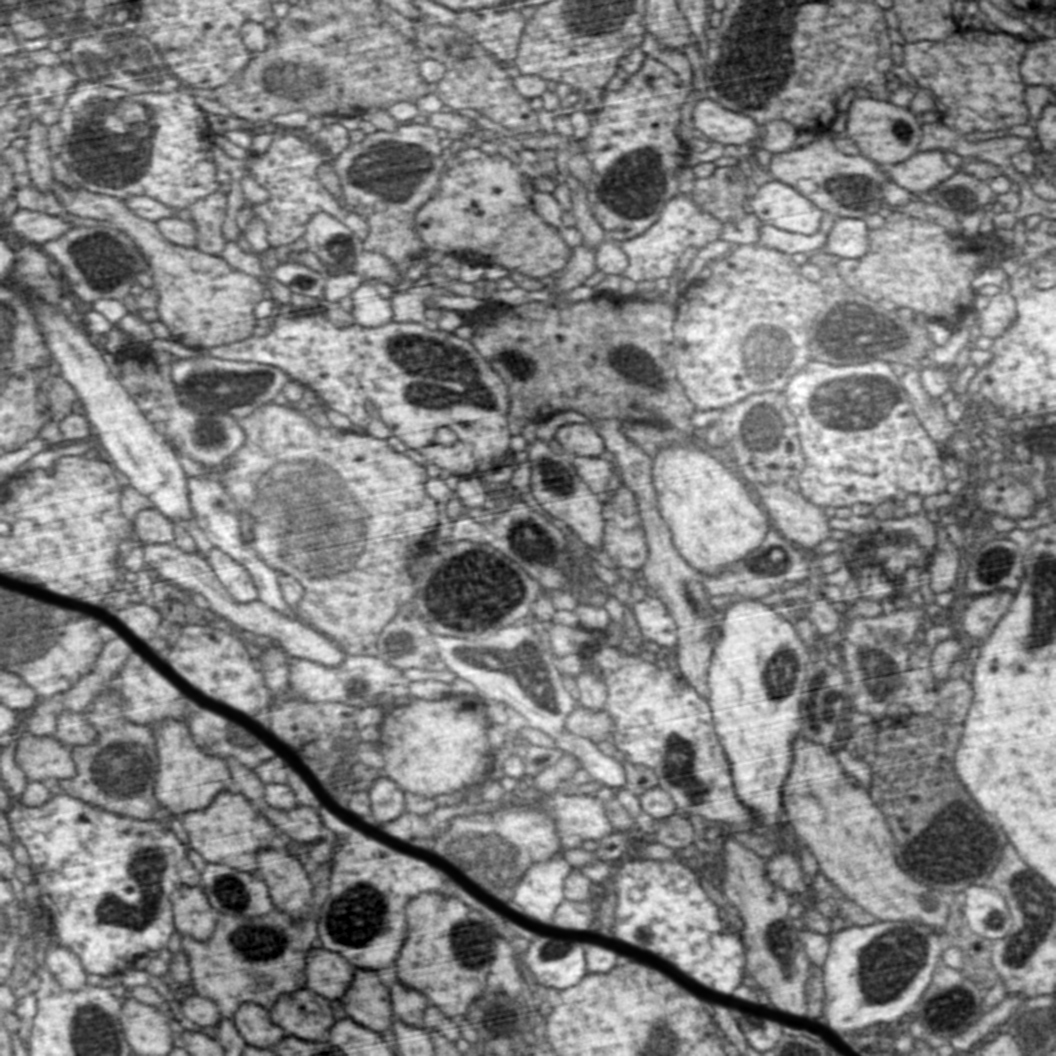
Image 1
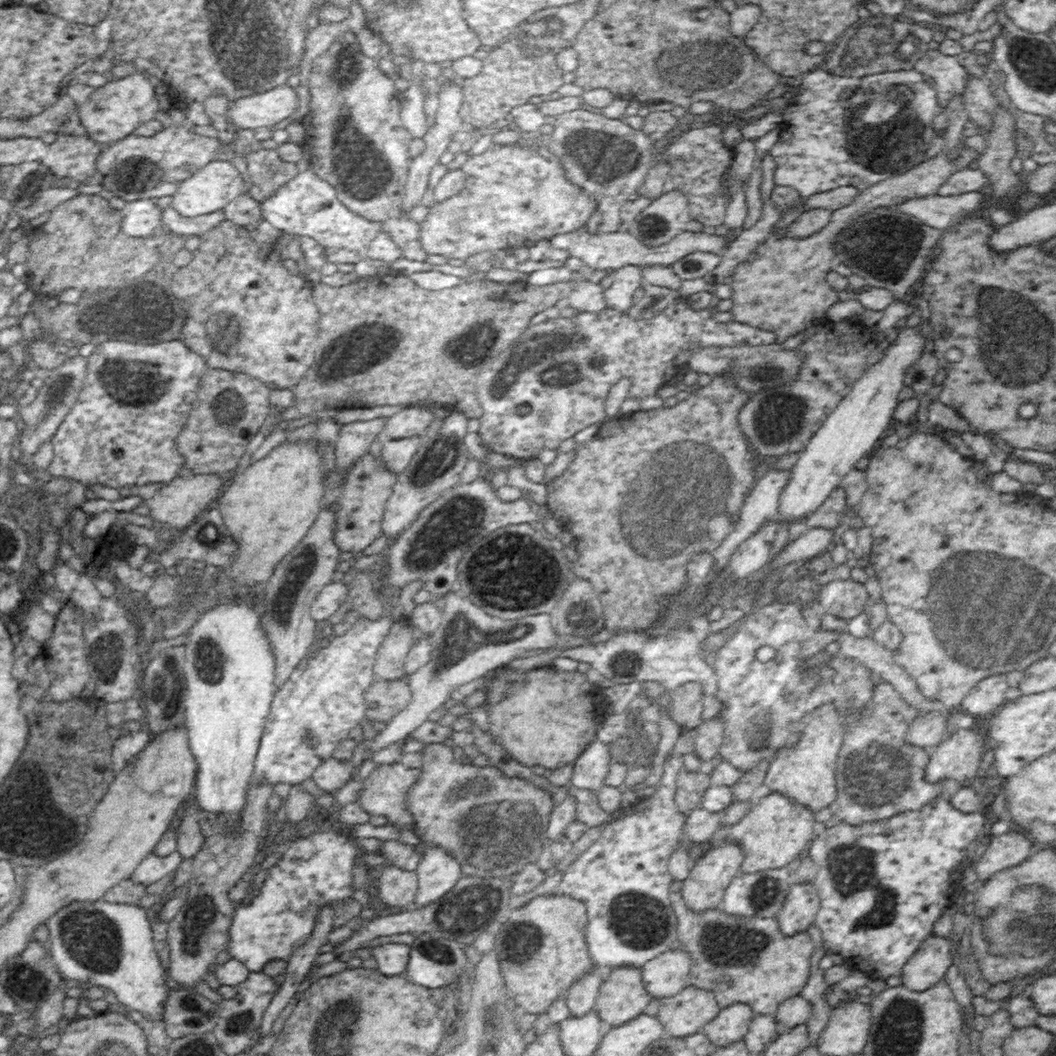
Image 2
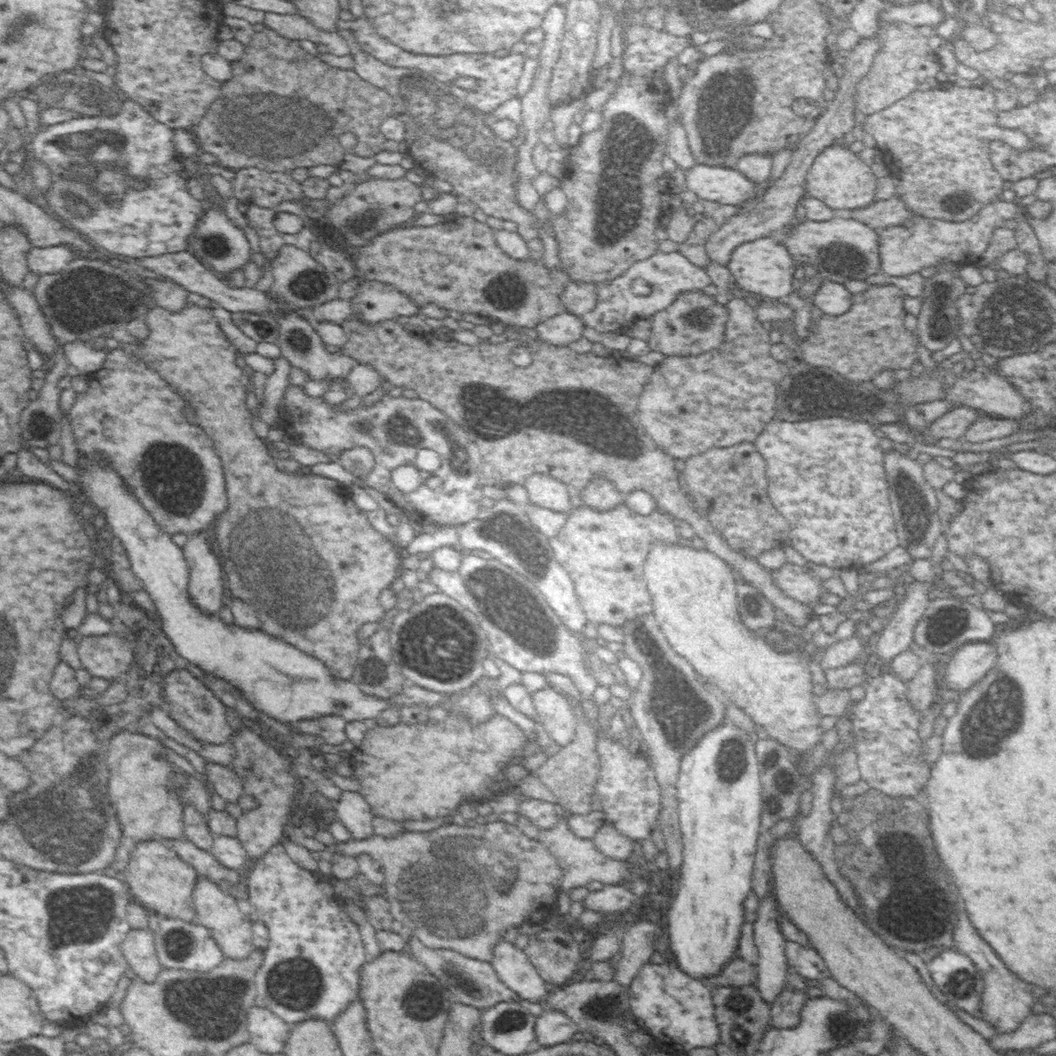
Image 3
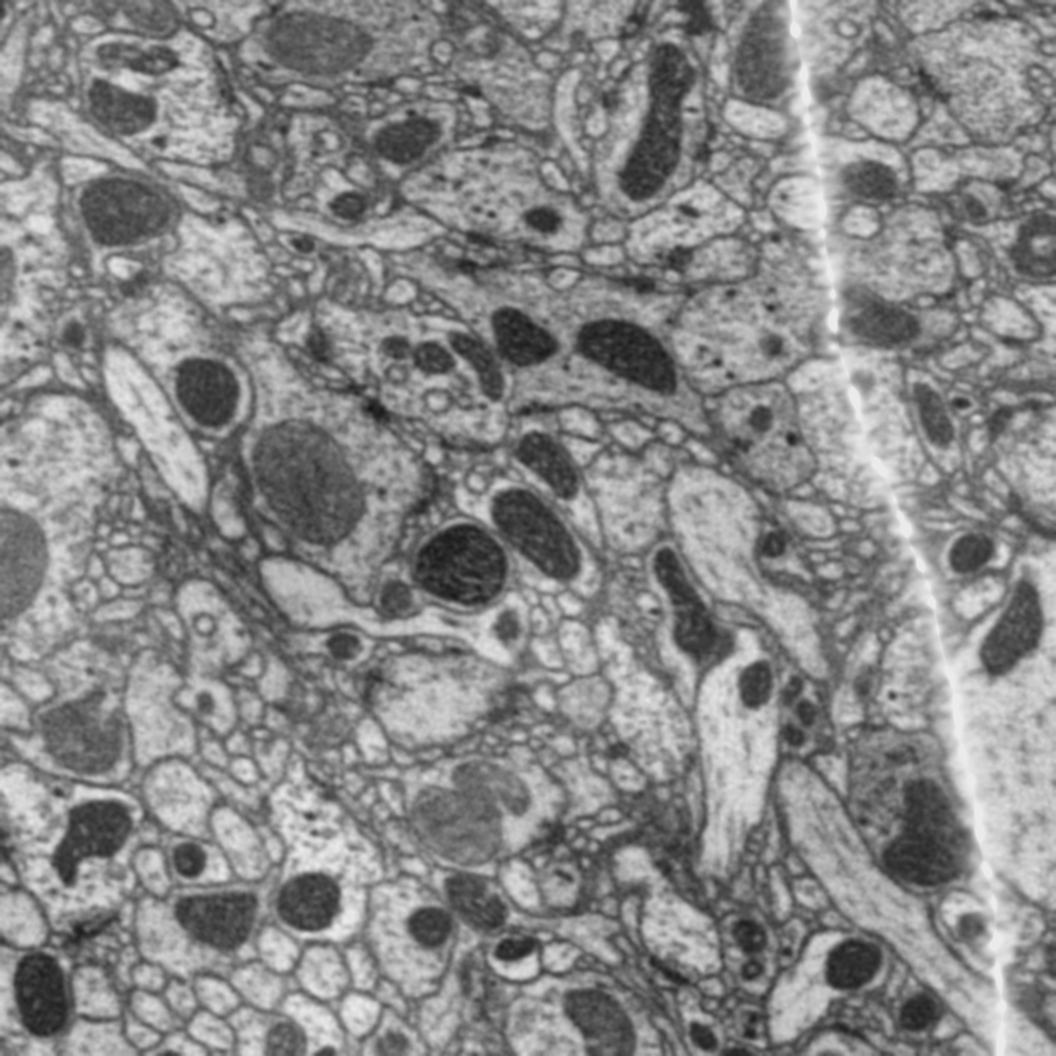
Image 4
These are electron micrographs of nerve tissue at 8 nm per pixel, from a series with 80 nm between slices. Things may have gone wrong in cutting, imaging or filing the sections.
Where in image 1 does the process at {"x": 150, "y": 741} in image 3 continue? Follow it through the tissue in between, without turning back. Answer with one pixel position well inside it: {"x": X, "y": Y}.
{"x": 187, "y": 782}

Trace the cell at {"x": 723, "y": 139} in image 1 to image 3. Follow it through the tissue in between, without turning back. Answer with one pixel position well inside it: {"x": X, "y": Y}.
{"x": 717, "y": 184}

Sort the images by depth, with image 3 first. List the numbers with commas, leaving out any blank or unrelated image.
3, 4, 2, 1

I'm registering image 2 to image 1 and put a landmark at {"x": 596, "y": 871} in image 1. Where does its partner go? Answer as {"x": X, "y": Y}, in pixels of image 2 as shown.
{"x": 381, "y": 844}

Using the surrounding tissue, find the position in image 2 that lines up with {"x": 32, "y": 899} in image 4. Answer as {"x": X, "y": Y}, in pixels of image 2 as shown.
{"x": 919, "y": 937}

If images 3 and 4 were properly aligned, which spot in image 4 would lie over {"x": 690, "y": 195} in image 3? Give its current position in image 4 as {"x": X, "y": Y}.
{"x": 732, "y": 127}

